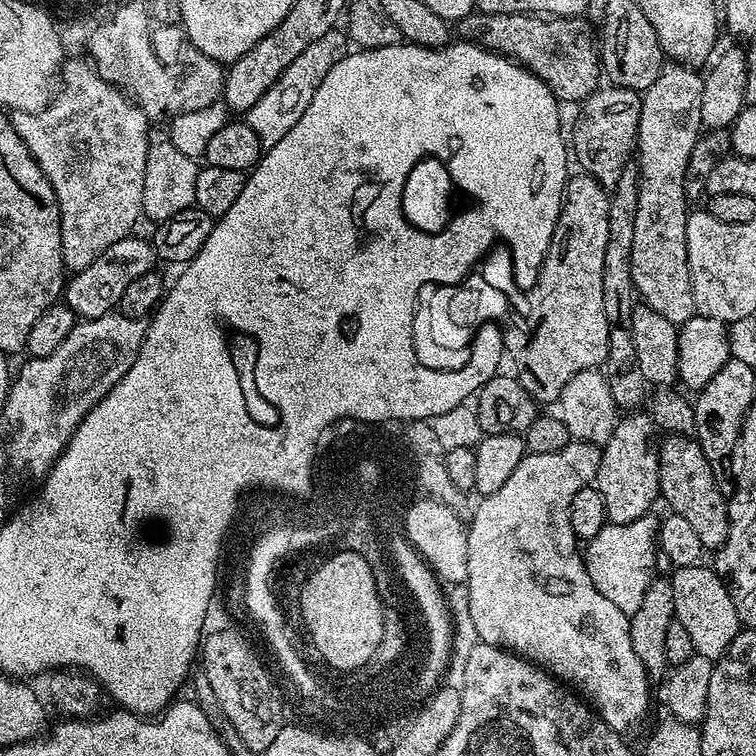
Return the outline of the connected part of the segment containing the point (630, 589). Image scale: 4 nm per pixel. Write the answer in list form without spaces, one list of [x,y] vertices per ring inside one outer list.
[[[648,513],[634,522],[605,524],[595,538],[587,543],[584,550],[585,564],[590,580],[600,594],[614,602],[623,613],[631,615],[638,610],[643,595],[655,577],[655,558],[658,551],[656,531],[659,517]]]

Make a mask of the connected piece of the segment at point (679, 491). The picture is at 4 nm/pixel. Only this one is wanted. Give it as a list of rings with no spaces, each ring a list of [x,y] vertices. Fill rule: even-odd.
[[[668,436],[660,444],[660,496],[669,504],[675,515],[686,518],[690,527],[698,533],[698,542],[702,542],[705,550],[720,548],[728,537],[728,502],[725,493],[720,491],[718,476],[704,457],[699,443],[689,437]]]

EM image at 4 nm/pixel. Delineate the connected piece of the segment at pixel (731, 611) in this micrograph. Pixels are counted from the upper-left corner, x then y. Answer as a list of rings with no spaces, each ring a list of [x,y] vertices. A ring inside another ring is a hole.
[[[703,563],[691,564],[672,572],[670,579],[674,586],[675,623],[681,624],[686,634],[690,634],[695,655],[705,656],[715,662],[723,656],[730,642],[734,642],[734,638],[742,630],[742,625],[728,585],[716,573],[715,567],[704,567]]]

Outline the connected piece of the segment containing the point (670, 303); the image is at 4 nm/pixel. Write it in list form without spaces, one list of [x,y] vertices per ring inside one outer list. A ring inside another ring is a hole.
[[[665,63],[658,74],[658,79],[654,81],[654,86],[647,88],[640,97],[642,102],[638,137],[640,198],[634,221],[633,286],[635,295],[647,304],[650,310],[662,314],[662,318],[677,326],[684,325],[687,320],[697,315],[686,248],[686,222],[690,215],[690,207],[688,208],[688,192],[684,189],[684,183],[688,180],[688,163],[696,152],[696,143],[699,140],[701,143],[702,140],[702,94],[705,77],[696,72],[699,71],[687,64]]]

